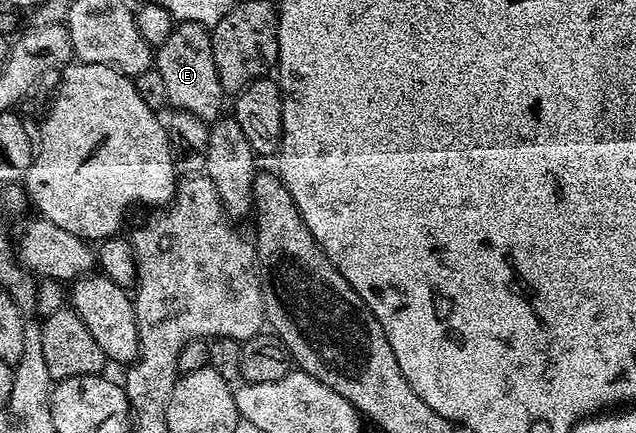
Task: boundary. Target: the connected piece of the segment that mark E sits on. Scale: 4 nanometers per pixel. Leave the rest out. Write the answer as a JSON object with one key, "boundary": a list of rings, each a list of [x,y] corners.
{"boundary":[[[192,21],[178,22],[169,39],[165,39],[165,43],[158,46],[153,57],[153,67],[161,71],[167,103],[172,110],[189,111],[189,115],[197,115],[197,119],[208,123],[219,120],[224,112],[225,94],[221,79],[217,79],[217,63],[213,63],[213,47],[208,26]]]}

